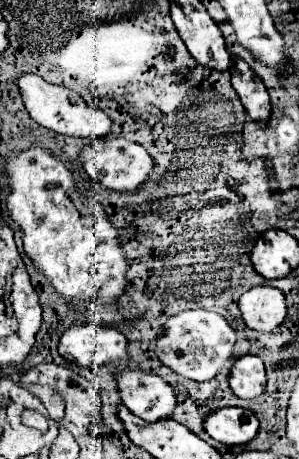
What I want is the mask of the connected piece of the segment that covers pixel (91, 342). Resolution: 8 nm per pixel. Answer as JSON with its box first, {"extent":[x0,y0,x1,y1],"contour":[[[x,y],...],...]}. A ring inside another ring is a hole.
{"extent":[58,323,126,365],"contour":[[[84,323],[70,325],[58,343],[58,353],[76,365],[98,365],[126,359],[126,337],[108,325],[102,323]]]}

